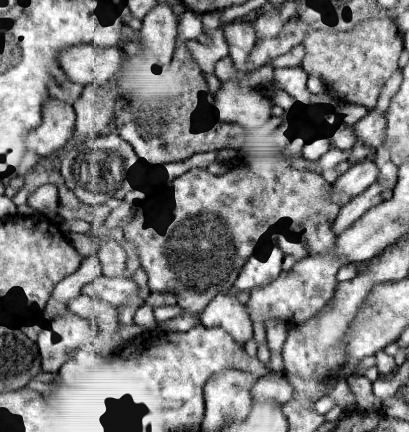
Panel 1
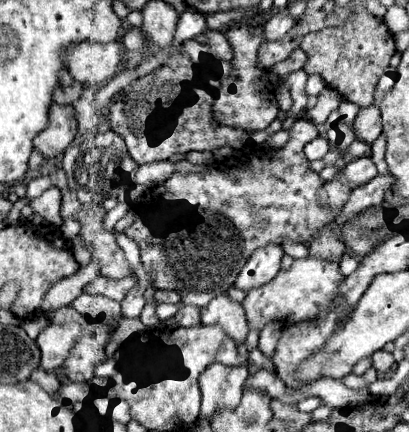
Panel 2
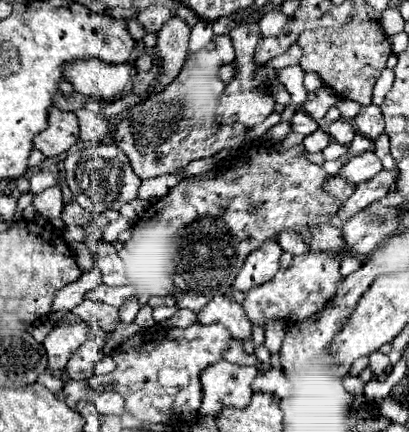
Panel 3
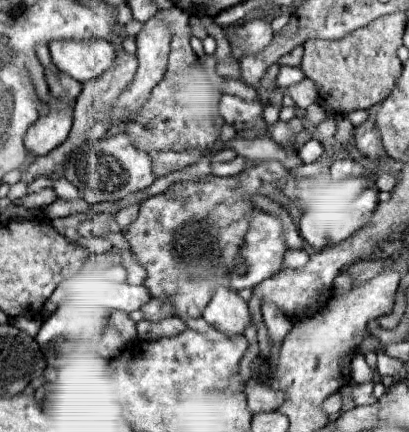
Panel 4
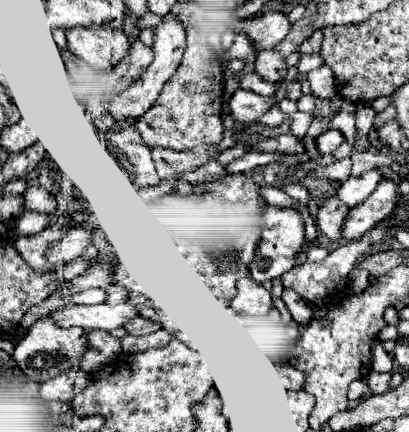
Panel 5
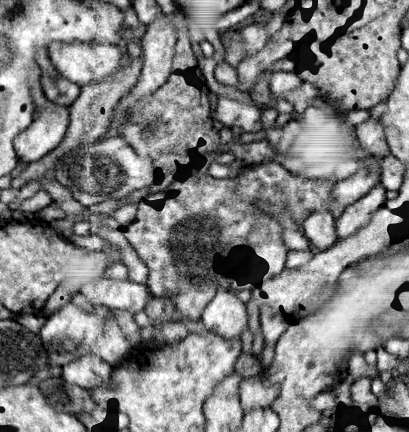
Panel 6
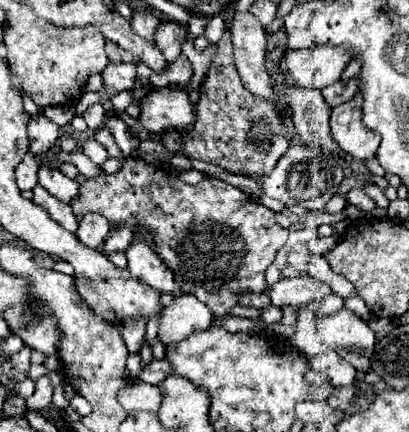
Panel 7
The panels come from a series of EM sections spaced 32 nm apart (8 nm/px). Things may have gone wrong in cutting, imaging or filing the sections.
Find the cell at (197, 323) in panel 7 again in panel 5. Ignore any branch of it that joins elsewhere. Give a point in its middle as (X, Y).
(254, 301)

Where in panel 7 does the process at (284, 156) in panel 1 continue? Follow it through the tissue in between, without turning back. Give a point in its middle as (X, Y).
(219, 240)

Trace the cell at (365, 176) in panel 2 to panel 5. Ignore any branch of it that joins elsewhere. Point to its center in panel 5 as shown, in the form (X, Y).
(353, 191)

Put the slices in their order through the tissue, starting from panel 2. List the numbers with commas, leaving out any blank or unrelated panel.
2, 3, 1, 7, 6, 4, 5

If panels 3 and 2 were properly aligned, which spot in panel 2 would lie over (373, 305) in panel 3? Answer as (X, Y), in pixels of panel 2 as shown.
(374, 304)

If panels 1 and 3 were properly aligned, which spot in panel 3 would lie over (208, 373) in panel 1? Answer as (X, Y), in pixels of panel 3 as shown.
(205, 364)

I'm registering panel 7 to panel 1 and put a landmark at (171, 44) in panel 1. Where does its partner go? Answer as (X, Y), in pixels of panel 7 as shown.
(235, 49)

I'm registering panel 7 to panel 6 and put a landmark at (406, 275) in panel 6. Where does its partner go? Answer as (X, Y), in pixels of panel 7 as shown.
(8, 269)

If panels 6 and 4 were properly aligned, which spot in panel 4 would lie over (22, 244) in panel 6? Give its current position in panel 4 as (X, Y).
(24, 243)

